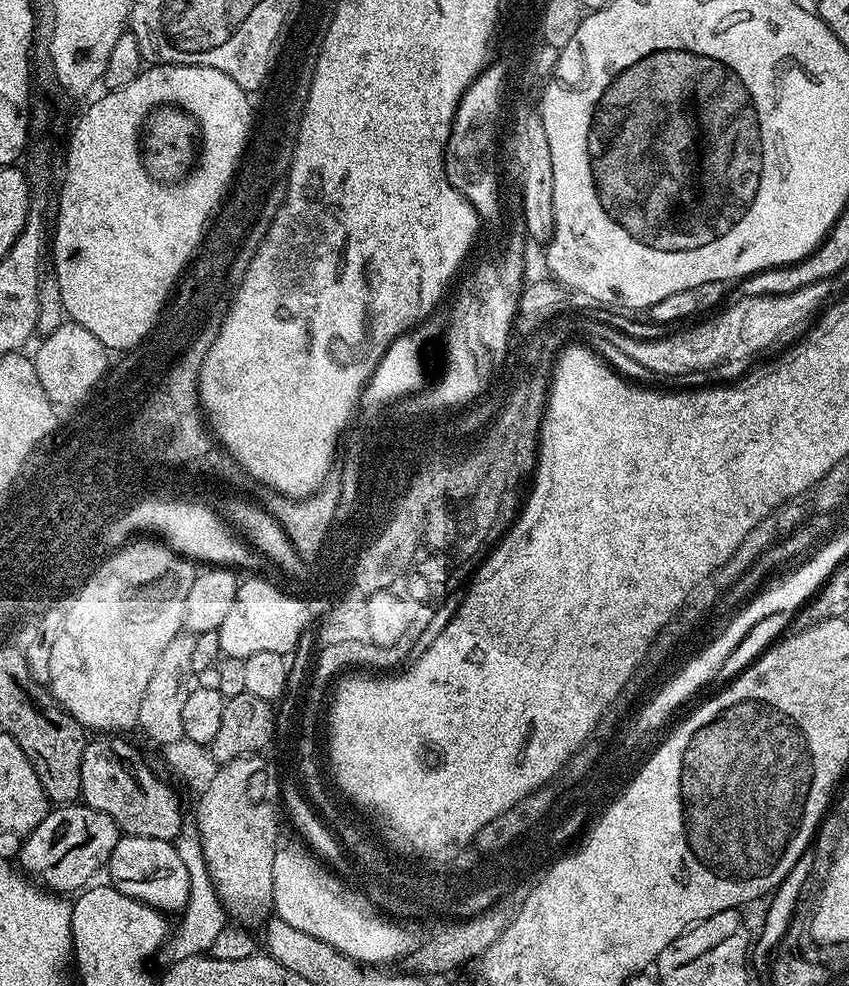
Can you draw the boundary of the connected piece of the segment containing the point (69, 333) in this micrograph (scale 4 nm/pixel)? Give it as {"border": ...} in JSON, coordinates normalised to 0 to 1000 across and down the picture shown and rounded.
{"border":[[[77,324],[68,335],[55,338],[48,345],[52,346],[42,353],[40,368],[45,387],[49,387],[49,396],[54,396],[54,404],[62,412],[74,415],[84,410],[94,410],[108,397],[114,397],[128,376],[130,357],[120,347],[115,347],[115,343],[111,343],[111,339],[106,339],[106,335]]]}

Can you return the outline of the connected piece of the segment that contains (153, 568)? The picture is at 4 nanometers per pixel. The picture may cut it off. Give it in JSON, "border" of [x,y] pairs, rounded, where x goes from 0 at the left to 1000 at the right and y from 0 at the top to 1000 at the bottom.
{"border":[[[157,546],[124,563],[84,601],[85,610],[77,615],[75,626],[65,638],[58,695],[62,709],[95,738],[110,738],[113,744],[132,744],[127,742],[161,737],[172,692],[177,692],[191,659],[196,659],[198,652],[205,651],[217,637],[219,602],[224,602],[224,594],[229,594],[232,579],[227,569],[211,564],[187,547]]]}

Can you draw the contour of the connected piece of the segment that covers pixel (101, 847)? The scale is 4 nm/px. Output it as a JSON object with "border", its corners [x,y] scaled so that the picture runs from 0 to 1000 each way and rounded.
{"border":[[[88,813],[60,820],[41,839],[24,860],[21,873],[46,898],[66,907],[95,904],[110,892],[108,888],[126,877],[130,866],[141,853],[143,843],[127,826]]]}

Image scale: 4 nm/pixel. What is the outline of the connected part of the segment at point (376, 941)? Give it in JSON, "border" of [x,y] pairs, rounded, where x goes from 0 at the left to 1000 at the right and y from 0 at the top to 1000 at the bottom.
{"border":[[[330,858],[325,861],[319,916],[324,928],[330,929],[332,935],[346,939],[346,943],[357,943],[359,947],[384,955],[384,959],[393,959],[393,963],[408,968],[423,978],[455,980],[459,974],[475,975],[488,961],[484,947],[478,942],[451,933],[457,932],[451,928],[442,929],[424,921],[425,910],[413,900],[405,901],[406,894],[389,882],[376,868],[362,859],[352,859]]]}

